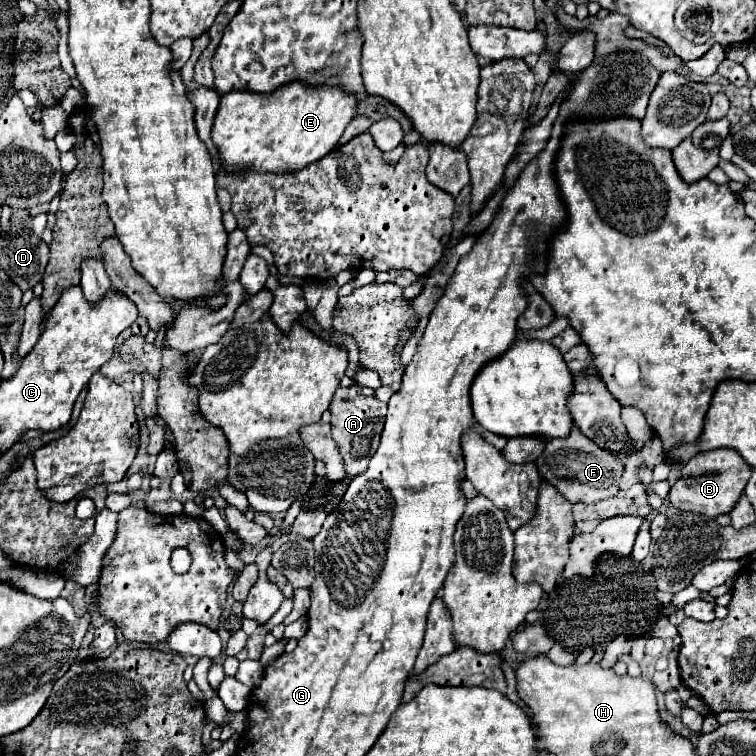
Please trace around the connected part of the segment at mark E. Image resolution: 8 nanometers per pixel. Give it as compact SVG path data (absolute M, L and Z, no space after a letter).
M303 82L285 84L285 88L277 88L269 96L229 92L221 96L211 140L219 152L221 168L227 174L295 172L321 160L337 146L343 130L355 118L357 104L355 96L339 88L311 88Z

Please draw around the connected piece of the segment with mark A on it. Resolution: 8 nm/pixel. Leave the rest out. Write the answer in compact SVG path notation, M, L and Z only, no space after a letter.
M351 384L347 388L339 388L333 396L333 402L329 406L331 412L331 432L333 440L339 444L341 456L345 460L345 472L349 478L359 476L367 470L369 458L377 452L379 436L383 432L383 420L387 414L387 404L377 400L371 388Z

